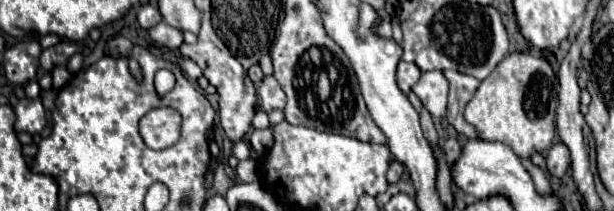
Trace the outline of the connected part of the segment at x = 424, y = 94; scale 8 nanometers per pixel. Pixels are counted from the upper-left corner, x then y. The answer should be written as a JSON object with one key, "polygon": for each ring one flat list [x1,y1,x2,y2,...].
{"polygon":[[440,70,422,72,422,78,412,90,422,100,424,108,432,114,432,118,446,118,448,82]]}

